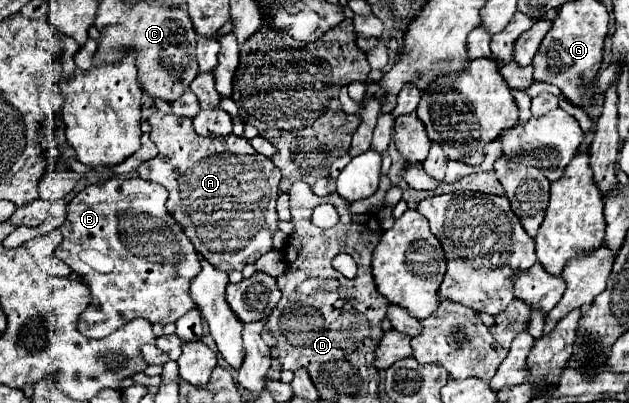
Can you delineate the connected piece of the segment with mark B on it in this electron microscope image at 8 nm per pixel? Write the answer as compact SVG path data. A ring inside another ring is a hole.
M115 178L101 186L87 186L67 204L67 220L61 226L63 244L55 256L63 260L73 272L83 276L89 286L93 302L79 317L78 330L89 338L105 338L133 318L145 318L151 324L175 323L185 312L195 308L191 302L191 278L199 274L199 254L183 228L165 208L167 190L159 184L141 178Z

